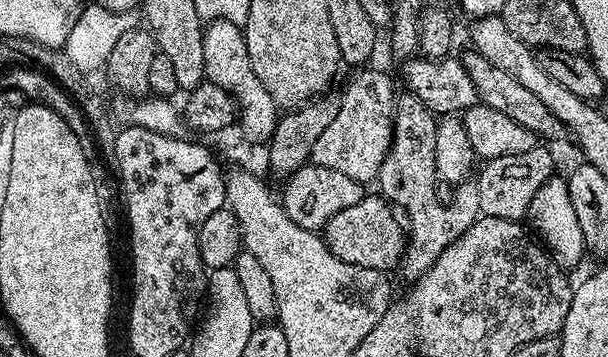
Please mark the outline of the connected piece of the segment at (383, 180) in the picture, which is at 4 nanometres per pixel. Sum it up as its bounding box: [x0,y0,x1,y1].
[376,92,482,279]

